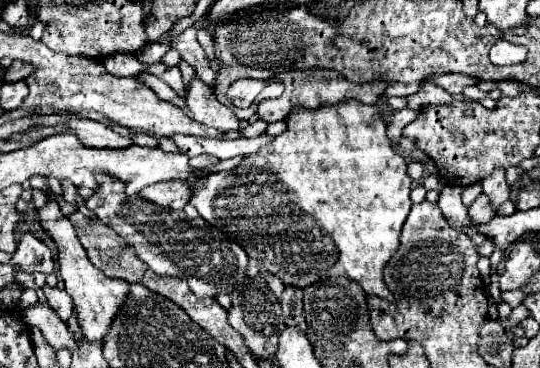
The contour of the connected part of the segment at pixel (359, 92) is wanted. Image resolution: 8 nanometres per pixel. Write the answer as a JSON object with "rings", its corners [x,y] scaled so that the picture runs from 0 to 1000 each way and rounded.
{"rings":[[[576,188],[576,193],[531,193],[517,204],[517,220],[528,231],[528,247],[517,269],[498,269],[480,285],[480,318],[494,334],[502,329],[524,329],[535,313],[535,296],[546,285],[561,285],[572,296],[587,296],[591,285],[620,285],[628,274],[661,269],[669,280],[698,280],[706,258],[713,258],[713,242],[720,226],[713,220],[687,220],[687,226],[650,226],[635,204],[628,204],[617,188]]]}

